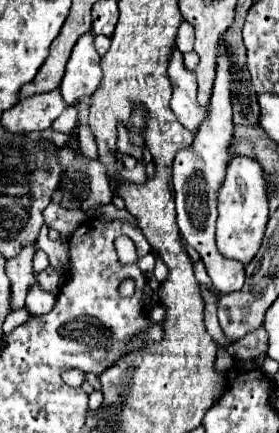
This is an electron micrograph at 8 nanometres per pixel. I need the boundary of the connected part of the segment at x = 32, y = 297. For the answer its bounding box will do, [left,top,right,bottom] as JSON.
[25,283,55,317]

